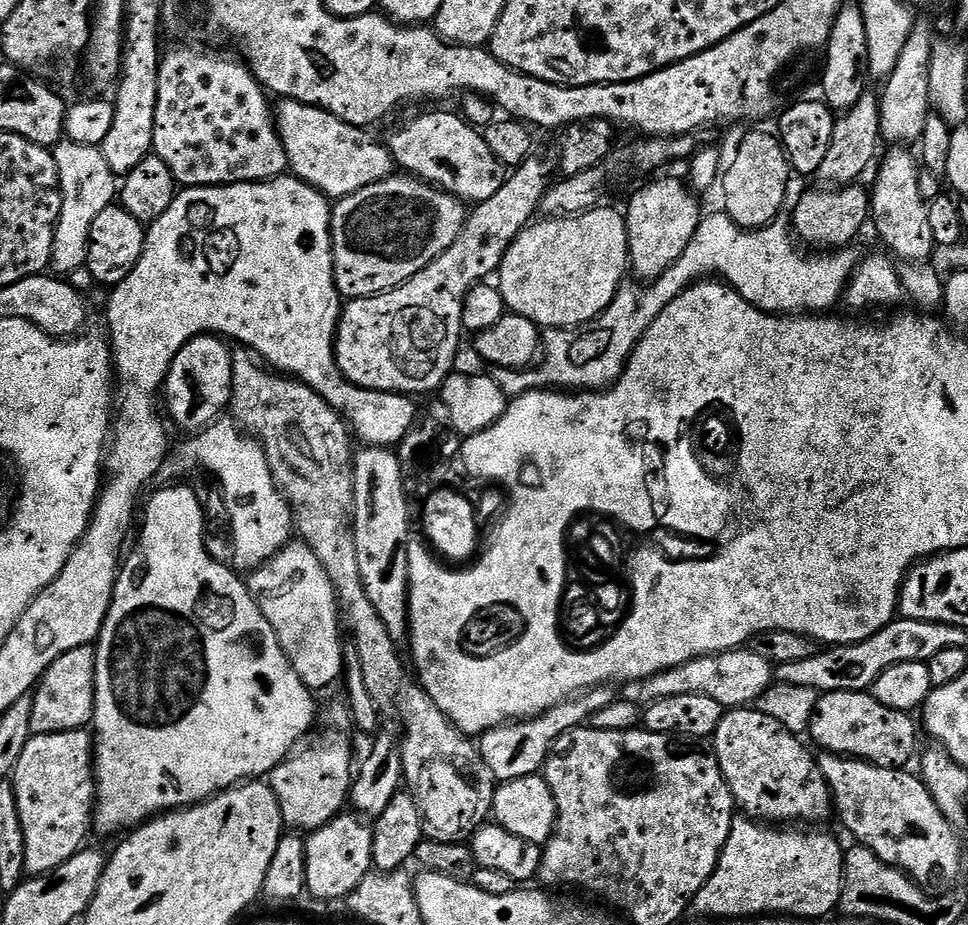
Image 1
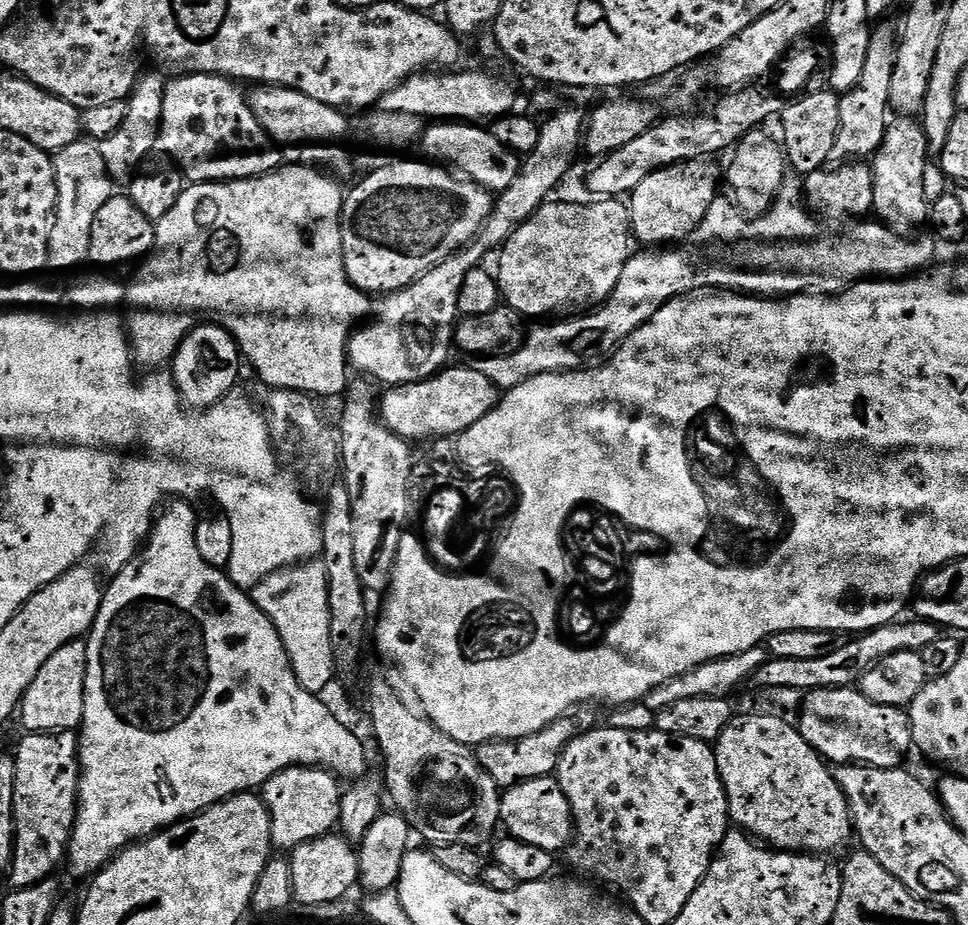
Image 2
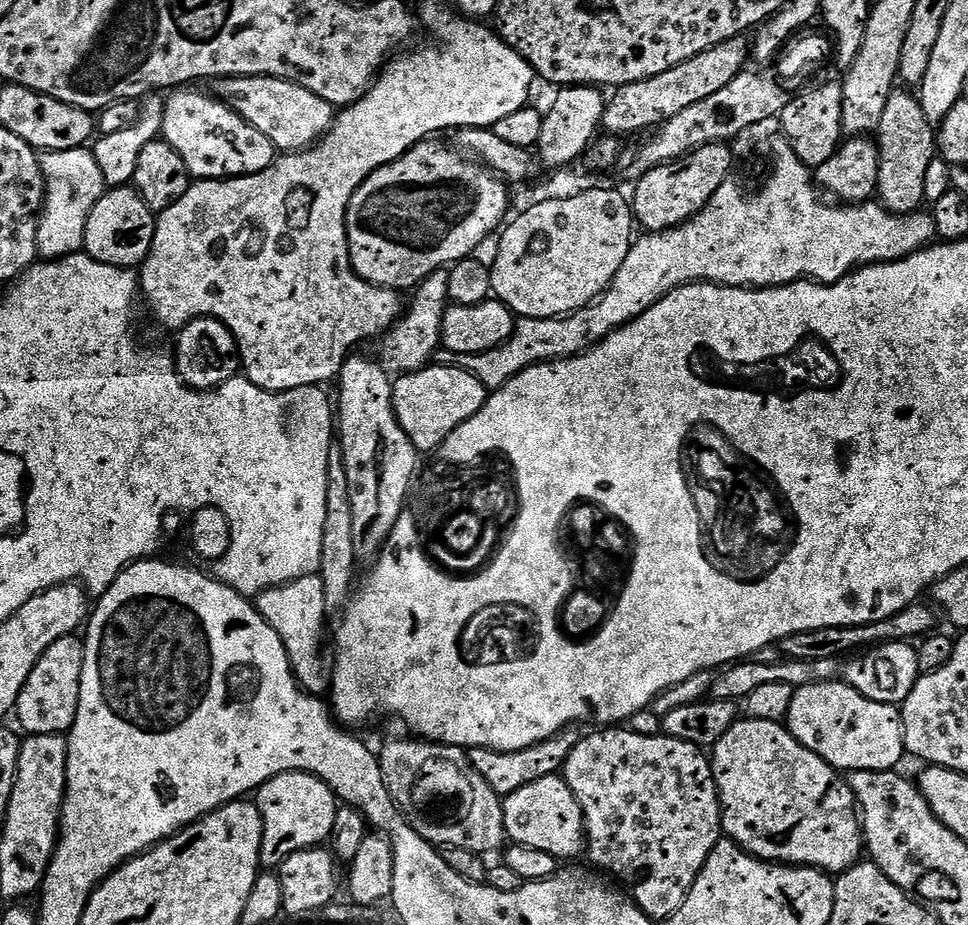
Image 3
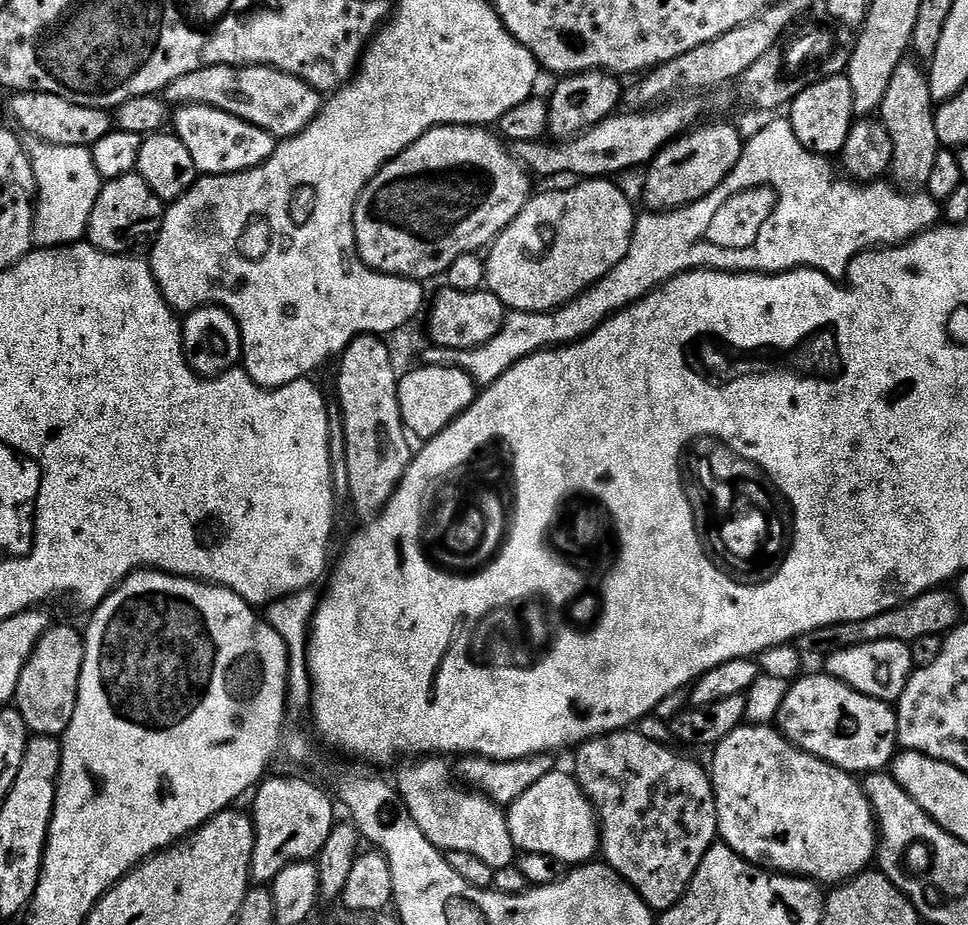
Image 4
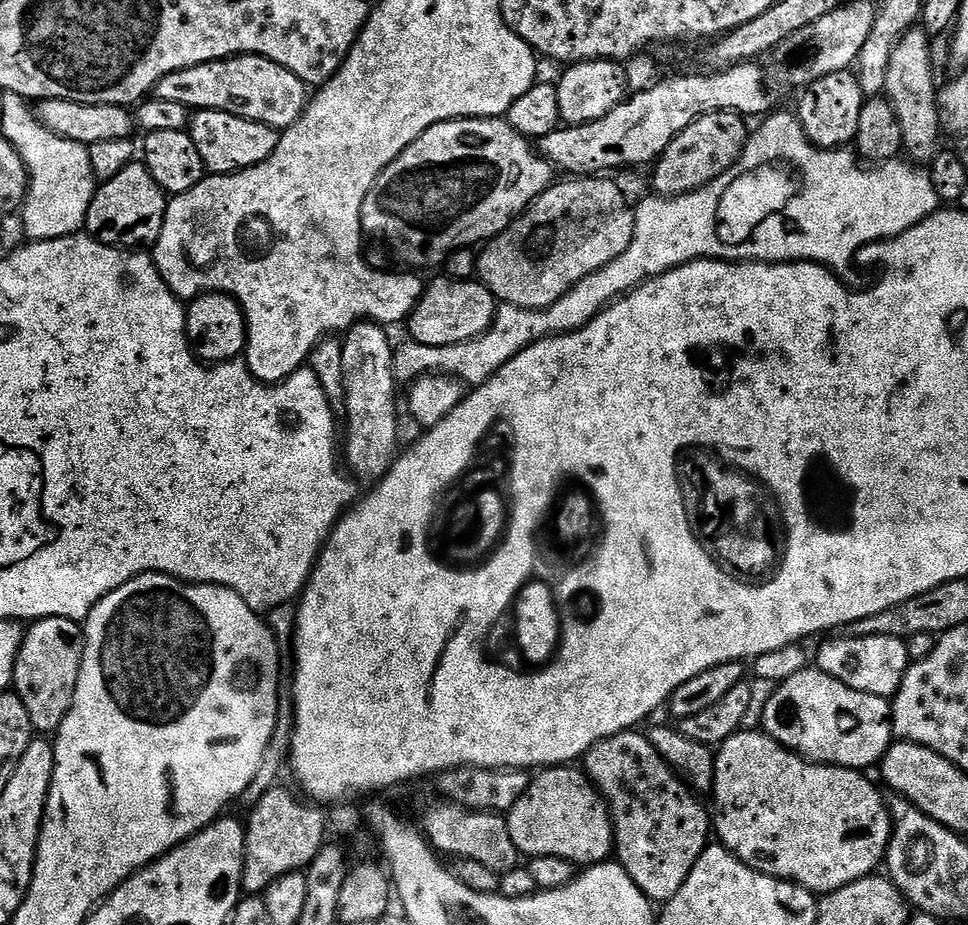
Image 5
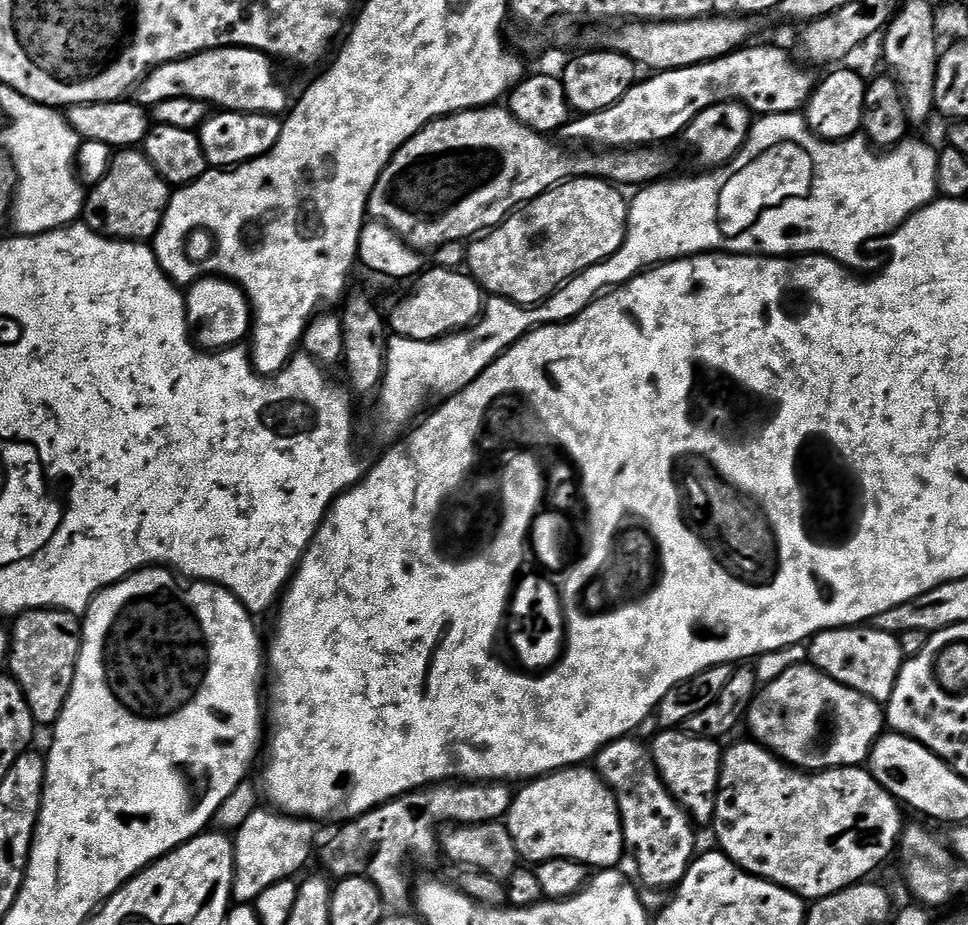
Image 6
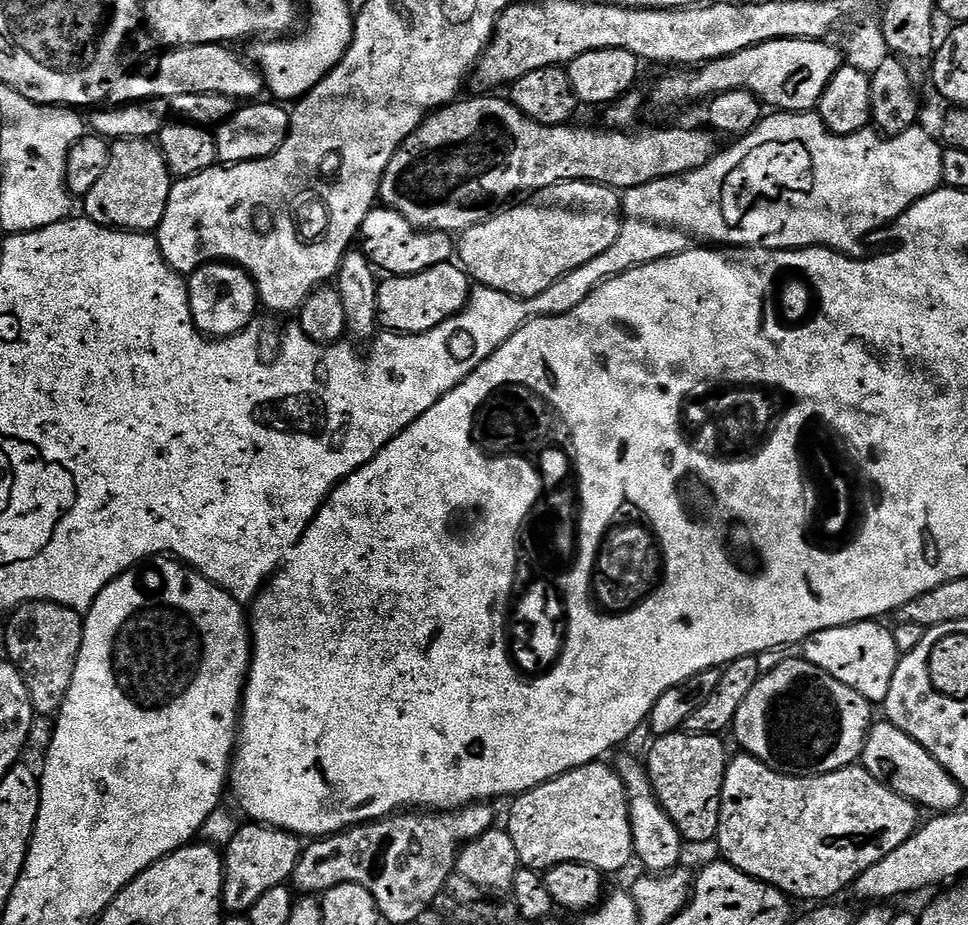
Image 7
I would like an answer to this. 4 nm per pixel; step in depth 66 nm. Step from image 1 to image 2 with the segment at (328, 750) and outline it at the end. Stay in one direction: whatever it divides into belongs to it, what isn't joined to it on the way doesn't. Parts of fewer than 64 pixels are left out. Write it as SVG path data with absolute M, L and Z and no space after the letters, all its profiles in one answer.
M287 768L274 778L265 782L262 789L262 799L270 814L270 834L272 835L273 849L282 851L281 853L291 853L293 848L302 846L311 840L317 840L320 836L329 835L337 827L340 819L340 798L342 795L342 784L331 772L318 768Z

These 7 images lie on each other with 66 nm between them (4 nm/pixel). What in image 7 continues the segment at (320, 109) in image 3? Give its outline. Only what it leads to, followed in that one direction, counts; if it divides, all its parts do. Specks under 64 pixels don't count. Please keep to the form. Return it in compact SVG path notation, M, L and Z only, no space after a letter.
M192 44L189 48L165 50L149 59L145 63L149 64L141 72L125 74L112 88L111 103L123 106L152 102L157 98L171 98L178 94L226 94L226 98L237 102L255 101L259 97L256 95L265 91L264 77L247 59L244 61L232 50L222 44Z

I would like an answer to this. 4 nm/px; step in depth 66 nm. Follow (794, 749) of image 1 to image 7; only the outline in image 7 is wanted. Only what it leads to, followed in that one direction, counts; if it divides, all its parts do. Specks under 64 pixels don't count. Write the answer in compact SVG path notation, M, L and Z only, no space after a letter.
M747 754L739 755L733 755L729 759L728 768L725 771L725 781L722 782L720 828L717 830L716 840L718 845L720 844L721 850L728 855L725 856L727 863L733 864L747 876L753 876L755 880L761 880L766 885L779 888L789 897L797 896L800 900L816 900L812 902L831 901L843 888L851 889L857 878L866 870L870 870L870 866L874 866L874 862L882 862L882 858L886 858L886 854L898 850L898 846L902 846L902 842L906 842L917 832L918 825L921 823L919 816L921 813L918 811L917 805L913 804L911 800L902 798L882 782L878 782L862 766L839 768L830 774L821 776L786 776L782 772L775 772L773 768L766 766L758 758Z

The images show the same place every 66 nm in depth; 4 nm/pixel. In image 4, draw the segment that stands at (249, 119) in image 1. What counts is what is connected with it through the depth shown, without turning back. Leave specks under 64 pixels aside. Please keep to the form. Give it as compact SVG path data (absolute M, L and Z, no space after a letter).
M186 104L177 107L174 124L175 120L176 136L182 138L182 142L190 150L197 173L206 176L232 176L235 172L257 168L272 157L278 143L277 137L266 130L210 106Z

